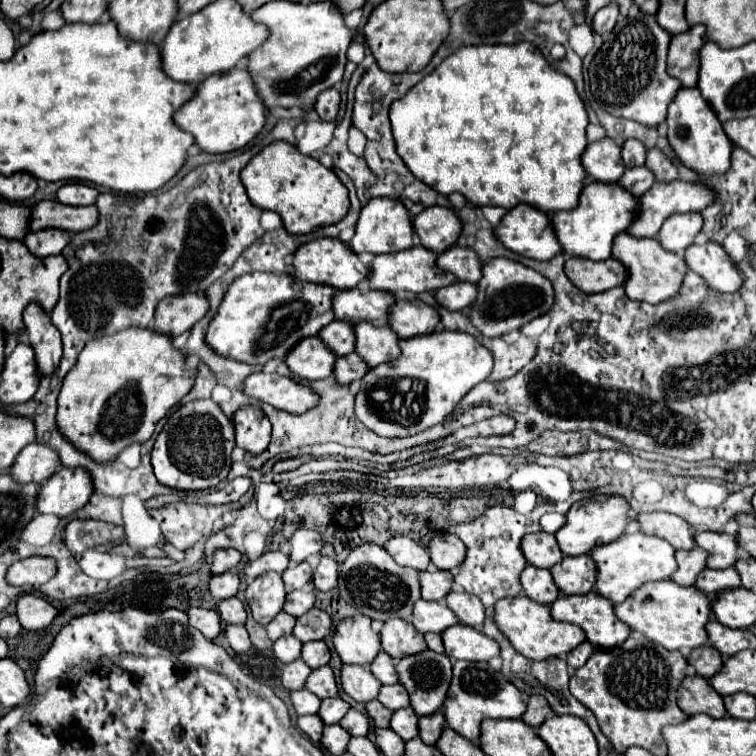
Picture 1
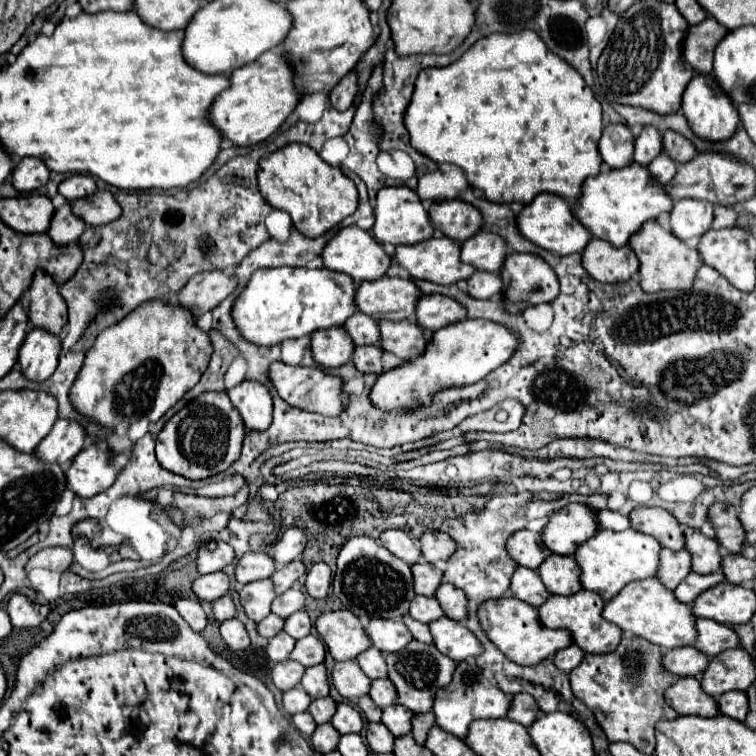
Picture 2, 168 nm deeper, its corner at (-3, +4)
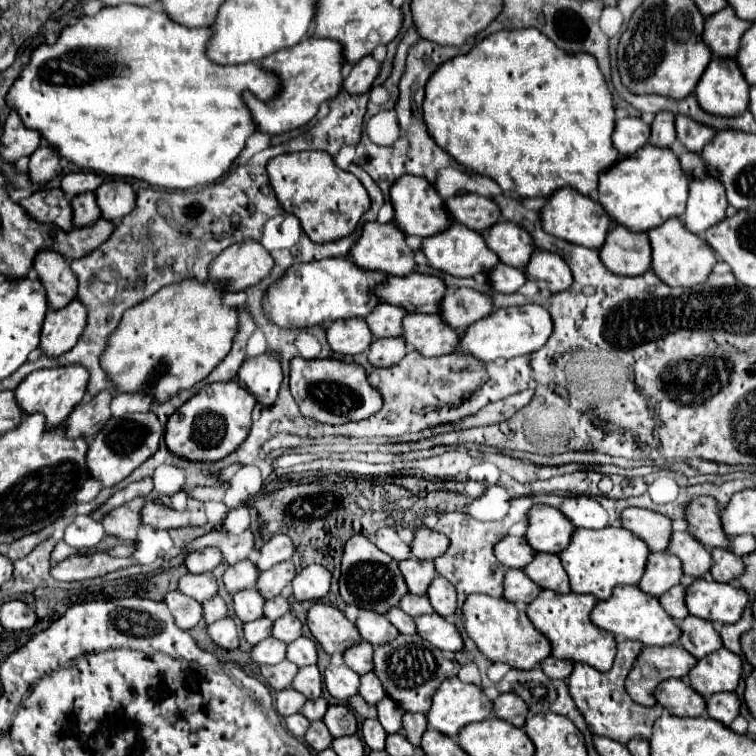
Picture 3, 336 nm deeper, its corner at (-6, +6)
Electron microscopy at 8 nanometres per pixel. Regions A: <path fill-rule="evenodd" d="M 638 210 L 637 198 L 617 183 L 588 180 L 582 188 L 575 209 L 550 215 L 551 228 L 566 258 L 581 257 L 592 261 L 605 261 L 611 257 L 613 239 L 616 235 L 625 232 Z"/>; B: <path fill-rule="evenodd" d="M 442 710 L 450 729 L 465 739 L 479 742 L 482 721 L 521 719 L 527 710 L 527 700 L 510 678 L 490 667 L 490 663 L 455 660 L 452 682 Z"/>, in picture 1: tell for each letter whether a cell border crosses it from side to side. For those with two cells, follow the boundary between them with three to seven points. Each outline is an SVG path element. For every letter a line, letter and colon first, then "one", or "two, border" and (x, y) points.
A: one
B: one

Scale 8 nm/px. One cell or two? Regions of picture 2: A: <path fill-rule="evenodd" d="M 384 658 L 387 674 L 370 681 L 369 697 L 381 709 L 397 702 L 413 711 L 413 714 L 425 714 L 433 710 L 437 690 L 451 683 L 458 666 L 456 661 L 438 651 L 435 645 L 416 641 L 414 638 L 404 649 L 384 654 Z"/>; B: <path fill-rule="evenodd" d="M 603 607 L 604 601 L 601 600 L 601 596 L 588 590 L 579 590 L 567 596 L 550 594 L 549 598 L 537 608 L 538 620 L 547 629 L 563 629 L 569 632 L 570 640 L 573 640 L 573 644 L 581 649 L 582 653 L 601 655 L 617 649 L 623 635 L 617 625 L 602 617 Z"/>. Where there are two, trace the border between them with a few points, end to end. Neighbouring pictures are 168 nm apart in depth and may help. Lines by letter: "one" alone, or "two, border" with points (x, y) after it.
A: two, border (385, 677), (389, 679), (396, 692), (396, 701)
B: one

